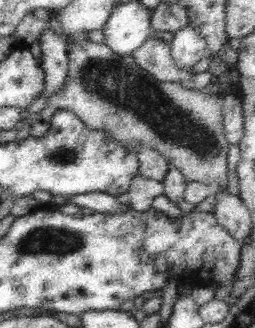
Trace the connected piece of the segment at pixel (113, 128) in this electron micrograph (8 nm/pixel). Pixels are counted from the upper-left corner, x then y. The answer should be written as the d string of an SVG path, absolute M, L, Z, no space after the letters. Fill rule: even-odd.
M89 40L86 42L77 42L77 44L74 44L74 42L67 42L67 57L69 57L69 74L67 74L67 82L65 82L65 87L59 93L57 93L56 96L47 99L45 108L43 108L41 112L37 113L37 120L34 121L34 124L31 124L30 136L33 136L34 138L41 138L41 136L45 136L48 130L47 127L51 124L51 118L53 118L53 114L55 114L58 109L67 110L69 112L73 112L82 121L82 123L87 126L87 129L109 133L109 135L111 135L111 139L115 139L117 143L121 143L121 145L123 145L125 148L134 150L138 145L145 145L145 147L157 150L159 154L165 157L169 164L177 167L177 169L181 171L183 174L183 179L187 180L187 182L201 182L203 184L217 186L218 188L222 188L222 190L227 188L227 182L229 182L227 158L231 146L226 140L224 130L224 100L228 95L227 93L220 90L218 94L210 96L210 94L205 94L205 92L201 92L201 90L195 91L184 88L181 81L159 81L155 79L153 75L149 74L147 70L141 68L139 64L135 62L135 59L132 57L132 55L121 56L113 52L113 50L111 50L111 48L109 48L109 46L105 45L103 42L100 42L99 44Z

